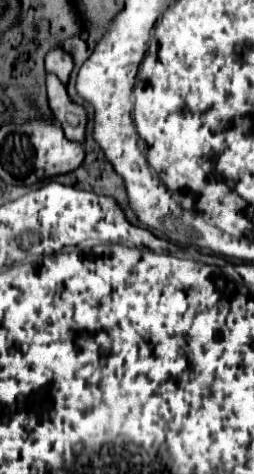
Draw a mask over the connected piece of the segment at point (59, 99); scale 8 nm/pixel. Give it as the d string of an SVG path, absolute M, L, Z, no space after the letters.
M48 73L48 79L46 79L46 87L48 87L50 109L56 117L56 121L60 123L60 127L64 129L64 135L70 141L84 143L86 123L88 123L86 109L82 105L74 103L70 99L70 95L66 93L66 87L60 81L56 81L56 77L50 75L50 73Z

